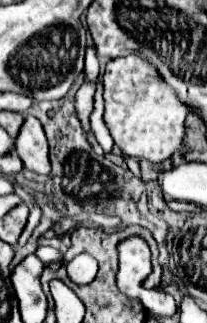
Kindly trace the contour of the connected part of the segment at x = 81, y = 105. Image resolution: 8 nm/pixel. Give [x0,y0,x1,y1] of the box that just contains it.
[75,83,95,135]

